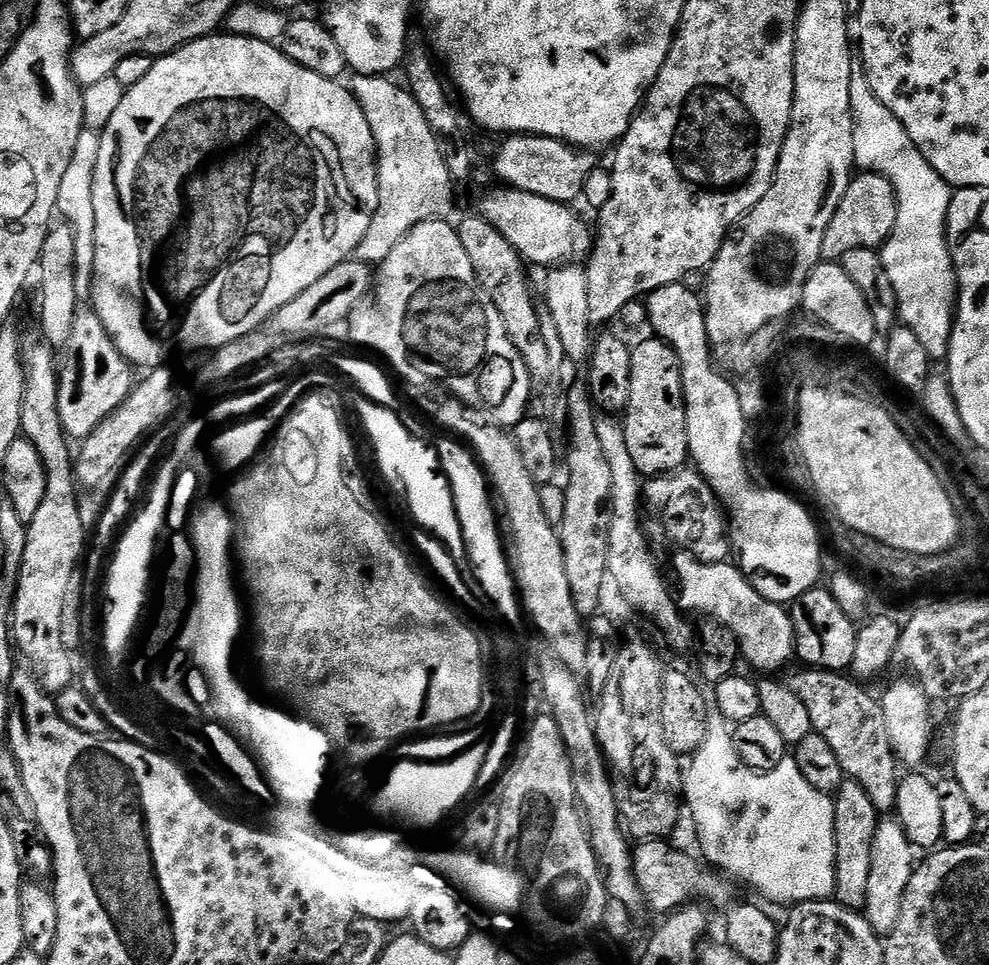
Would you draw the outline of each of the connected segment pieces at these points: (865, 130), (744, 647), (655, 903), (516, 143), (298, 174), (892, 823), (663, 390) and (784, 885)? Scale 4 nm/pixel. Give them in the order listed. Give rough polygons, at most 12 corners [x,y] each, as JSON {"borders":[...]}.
{"borders":[[[852,65],[855,167],[898,202],[879,254],[899,323],[947,361],[954,189]],[[691,562],[678,603],[727,625],[745,661],[796,656],[789,609],[735,563]],[[664,838],[637,843],[636,881],[667,914],[727,894],[725,877]],[[512,134],[496,156],[507,187],[571,205],[591,151]],[[191,40],[100,133],[90,304],[219,350],[378,210],[340,80]],[[881,819],[866,905],[891,934],[918,867],[900,821]],[[632,348],[622,420],[644,478],[690,460],[678,354]],[[712,726],[682,792],[703,859],[776,904],[835,893],[836,806]]]}

